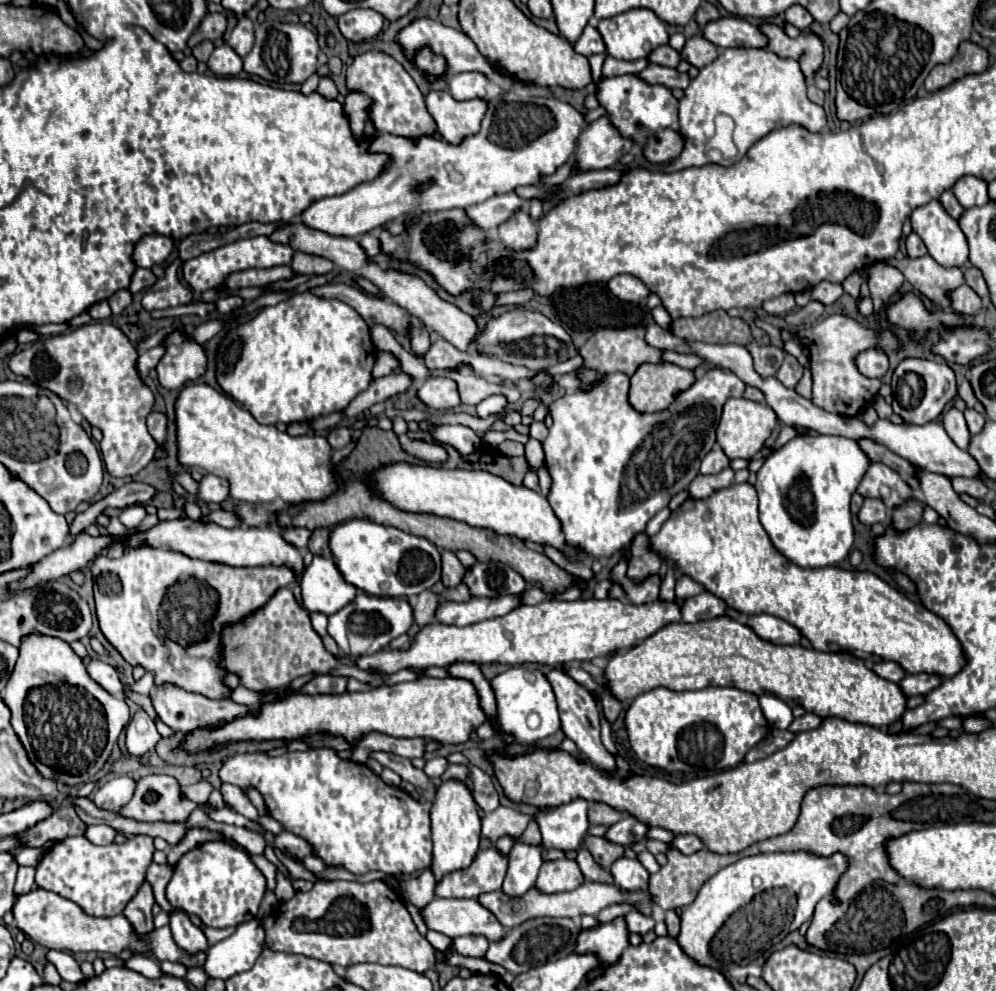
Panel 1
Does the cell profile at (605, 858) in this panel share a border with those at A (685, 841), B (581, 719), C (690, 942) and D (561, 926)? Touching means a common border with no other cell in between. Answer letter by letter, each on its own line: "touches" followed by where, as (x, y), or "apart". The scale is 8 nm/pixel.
A: apart
B: apart
C: apart
D: apart

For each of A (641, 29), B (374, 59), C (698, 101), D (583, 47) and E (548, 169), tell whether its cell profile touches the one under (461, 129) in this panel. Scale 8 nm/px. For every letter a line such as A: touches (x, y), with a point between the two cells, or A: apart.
A: apart
B: touches (429, 114)
C: apart
D: apart
E: touches (472, 133)

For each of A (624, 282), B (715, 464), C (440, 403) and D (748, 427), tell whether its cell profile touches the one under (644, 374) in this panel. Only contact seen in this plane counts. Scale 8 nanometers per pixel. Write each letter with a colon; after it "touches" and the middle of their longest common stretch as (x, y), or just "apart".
A: apart
B: apart
C: apart
D: apart

